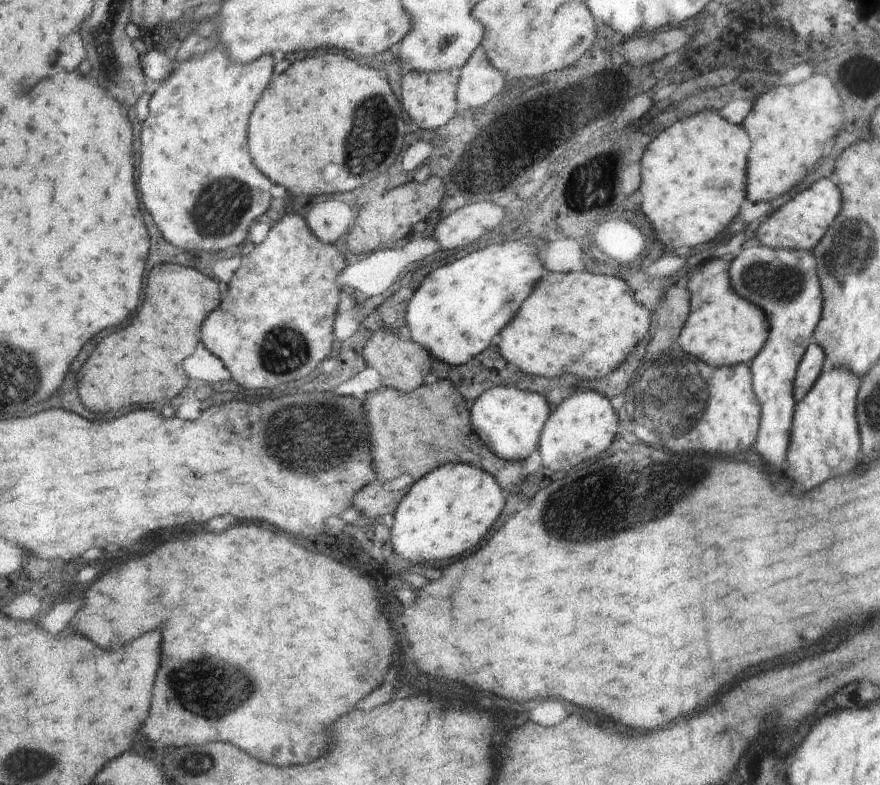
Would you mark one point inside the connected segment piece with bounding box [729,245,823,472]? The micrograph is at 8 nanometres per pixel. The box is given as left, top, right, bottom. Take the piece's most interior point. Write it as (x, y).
(784, 283)

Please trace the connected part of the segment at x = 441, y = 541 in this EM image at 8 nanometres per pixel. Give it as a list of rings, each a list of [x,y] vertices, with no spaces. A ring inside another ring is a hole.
[[[444,463],[410,487],[393,514],[390,538],[401,558],[446,560],[476,548],[502,515],[507,491],[484,469],[470,463]]]

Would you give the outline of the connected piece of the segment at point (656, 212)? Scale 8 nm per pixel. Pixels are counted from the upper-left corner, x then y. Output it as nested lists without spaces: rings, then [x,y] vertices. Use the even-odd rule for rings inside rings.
[[[704,109],[675,122],[649,143],[640,160],[639,189],[643,194],[640,208],[668,250],[706,244],[716,238],[738,215],[740,205],[744,202],[744,164],[750,149],[750,140],[744,128],[724,120],[716,109]]]

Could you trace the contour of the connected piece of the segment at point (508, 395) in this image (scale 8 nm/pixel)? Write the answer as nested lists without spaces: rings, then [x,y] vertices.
[[[494,387],[474,401],[471,429],[504,461],[524,461],[539,447],[540,433],[552,409],[541,394],[516,387]]]

